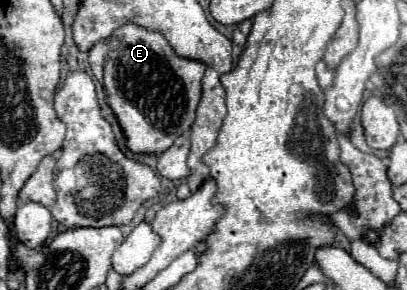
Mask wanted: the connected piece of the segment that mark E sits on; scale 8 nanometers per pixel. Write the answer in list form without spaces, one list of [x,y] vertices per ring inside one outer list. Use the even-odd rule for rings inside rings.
[[[124,24],[110,38],[100,40],[88,50],[88,62],[94,76],[106,90],[106,100],[120,120],[120,126],[128,138],[128,148],[132,152],[162,154],[180,134],[190,130],[196,116],[196,106],[200,102],[200,80],[204,76],[206,64],[178,56],[160,32],[148,32],[136,24]]]

